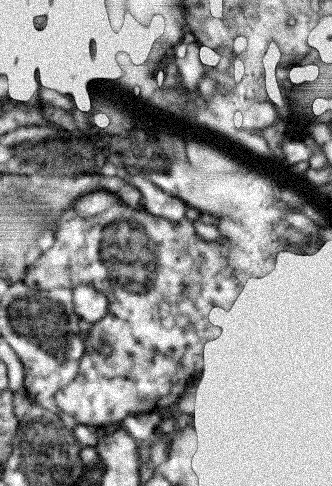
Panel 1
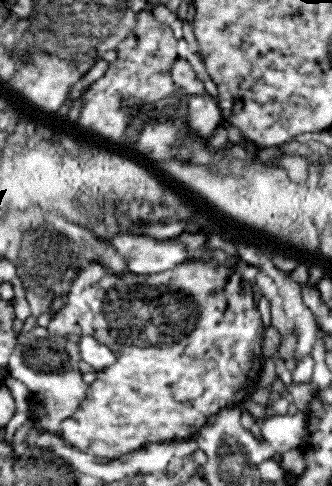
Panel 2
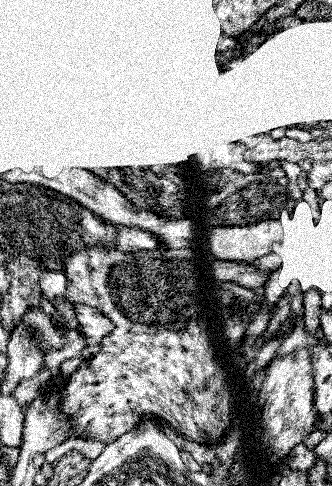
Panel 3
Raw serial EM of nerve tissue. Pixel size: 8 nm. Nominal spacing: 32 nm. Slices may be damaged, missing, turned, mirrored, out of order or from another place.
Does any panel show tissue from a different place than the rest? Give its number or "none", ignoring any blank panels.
none

